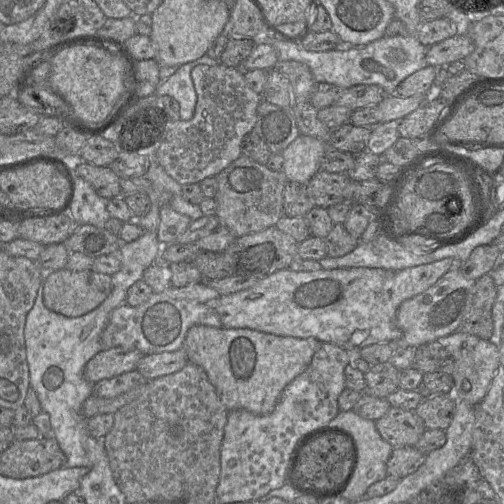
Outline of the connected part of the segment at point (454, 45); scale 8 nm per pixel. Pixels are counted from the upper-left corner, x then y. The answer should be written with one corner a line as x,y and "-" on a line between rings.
461,32
453,37
427,47
425,59
434,67
447,66
449,63
464,60
474,49
470,37

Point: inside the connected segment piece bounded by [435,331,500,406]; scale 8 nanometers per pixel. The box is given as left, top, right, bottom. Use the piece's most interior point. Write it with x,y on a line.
476,361

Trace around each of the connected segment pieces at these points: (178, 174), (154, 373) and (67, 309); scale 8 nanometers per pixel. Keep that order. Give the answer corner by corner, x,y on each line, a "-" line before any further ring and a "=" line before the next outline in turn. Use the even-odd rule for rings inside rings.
223,64
197,65
191,71
197,94
193,117
171,124
167,116
167,130
157,150
149,150
165,172
180,185
199,183
216,176
239,158
241,143
255,126
257,108
262,99
246,83
243,70
=
184,349
144,355
137,365
137,371
146,381
176,373
189,363
=
66,268
45,273
44,306
66,317
80,317
95,309
109,295
112,289
111,276
89,271
70,271

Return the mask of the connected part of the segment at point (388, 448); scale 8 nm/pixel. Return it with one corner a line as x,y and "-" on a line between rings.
353,410
339,412
327,426
334,427
348,434
355,445
354,472
349,485
341,496
349,502
365,498
368,488
387,476
387,462
393,447
380,436
376,429
375,421
364,419

